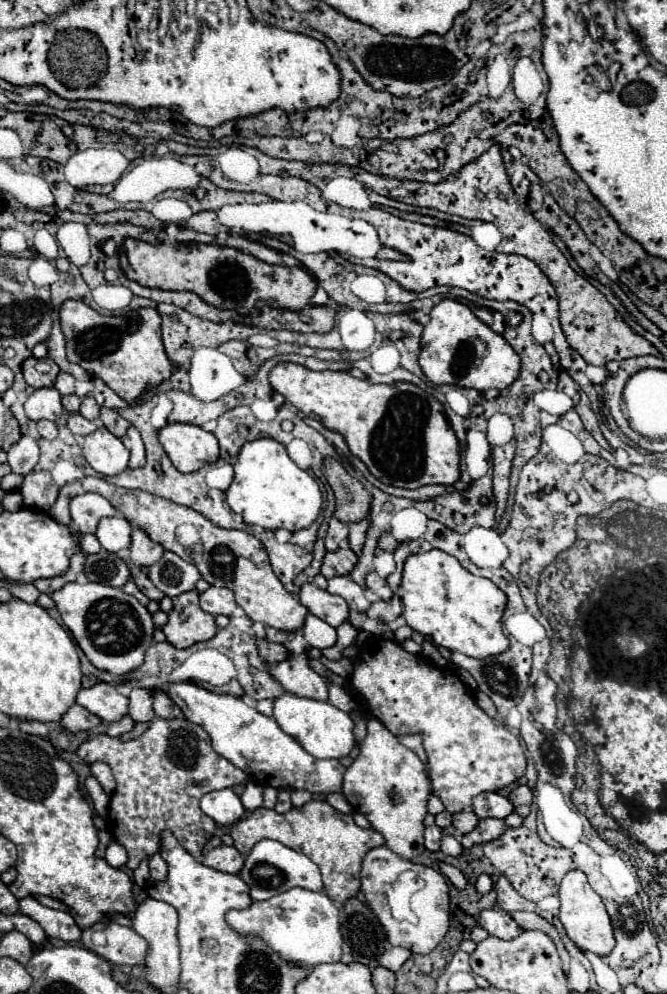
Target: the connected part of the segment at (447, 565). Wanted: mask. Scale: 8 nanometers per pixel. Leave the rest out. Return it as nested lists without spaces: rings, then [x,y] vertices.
[[[431,549],[427,553],[409,555],[403,565],[399,595],[407,625],[423,637],[431,637],[437,647],[459,651],[475,659],[503,653],[509,647],[509,639],[501,629],[501,615],[507,605],[505,593],[493,581],[471,575],[445,551]]]

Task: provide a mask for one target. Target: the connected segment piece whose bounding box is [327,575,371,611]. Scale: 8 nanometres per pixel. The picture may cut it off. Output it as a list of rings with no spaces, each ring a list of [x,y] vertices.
[[[347,575],[329,579],[327,591],[329,591],[331,595],[339,595],[339,597],[343,597],[343,599],[347,601],[349,609],[355,609],[355,611],[367,611],[369,605],[371,605],[371,603],[367,601],[363,589],[361,589],[355,581],[351,581]]]

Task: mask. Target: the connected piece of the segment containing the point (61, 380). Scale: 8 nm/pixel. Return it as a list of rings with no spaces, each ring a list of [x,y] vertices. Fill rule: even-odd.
[[[59,373],[57,381],[55,381],[55,389],[61,395],[71,395],[71,393],[75,393],[75,379],[69,373]]]

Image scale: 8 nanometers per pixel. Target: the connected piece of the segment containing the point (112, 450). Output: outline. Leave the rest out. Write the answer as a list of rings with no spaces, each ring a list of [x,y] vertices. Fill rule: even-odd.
[[[99,427],[97,431],[85,435],[83,455],[87,463],[99,471],[101,475],[117,475],[127,469],[129,451],[107,427]]]

